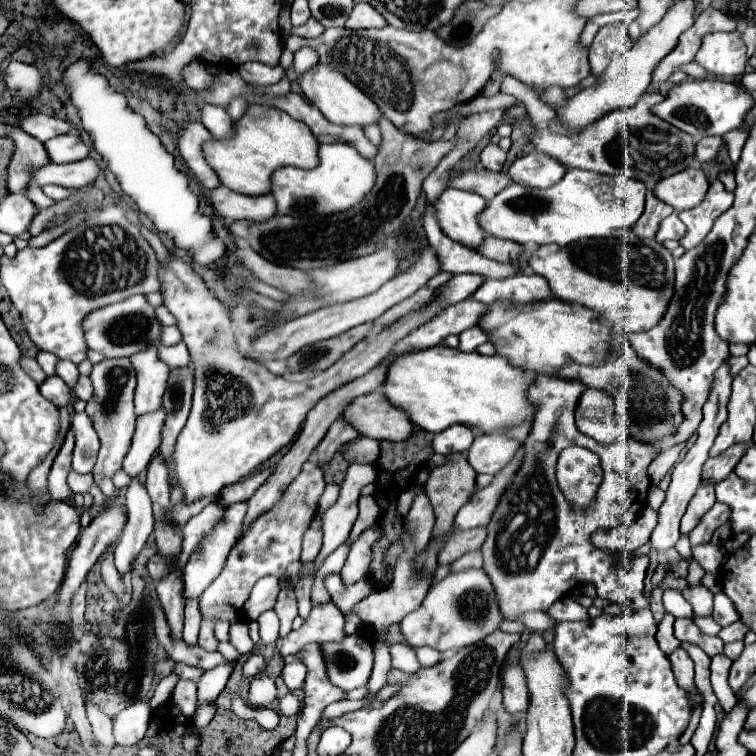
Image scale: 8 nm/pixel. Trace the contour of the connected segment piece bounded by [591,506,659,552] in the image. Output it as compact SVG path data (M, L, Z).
M647 506L631 528L617 526L613 530L599 530L591 538L597 548L613 552L633 552L649 540L657 522L659 522L659 512Z

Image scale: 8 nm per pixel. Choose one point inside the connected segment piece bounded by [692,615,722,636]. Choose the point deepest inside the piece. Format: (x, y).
(707, 625)

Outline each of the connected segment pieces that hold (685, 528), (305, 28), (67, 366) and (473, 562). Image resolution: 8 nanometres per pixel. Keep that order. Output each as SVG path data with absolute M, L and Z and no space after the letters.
M699 486L697 494L691 498L687 512L681 518L681 534L689 536L689 532L699 524L703 514L715 504L715 490L713 486Z
M309 18L309 20L307 20L307 24L303 24L303 26L299 27L293 27L293 30L284 34L284 38L287 40L287 38L293 34L315 38L315 36L321 36L321 34L323 34L323 30L325 30L325 28L323 28L323 24L319 24L315 18Z
M59 360L59 362L57 362L57 366L55 366L55 372L57 372L57 376L59 376L59 378L63 378L63 380L65 380L65 384L67 384L67 386L75 384L75 380L77 380L77 376L79 376L77 366L75 366L71 360Z
M481 548L467 552L465 556L461 556L459 560L455 560L451 564L451 570L463 570L463 568L481 568L483 566L483 556L481 556Z

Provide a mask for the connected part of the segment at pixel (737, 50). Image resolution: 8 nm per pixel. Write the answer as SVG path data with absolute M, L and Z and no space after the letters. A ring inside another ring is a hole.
M713 32L703 36L695 62L715 76L741 76L747 70L747 46L741 32Z

